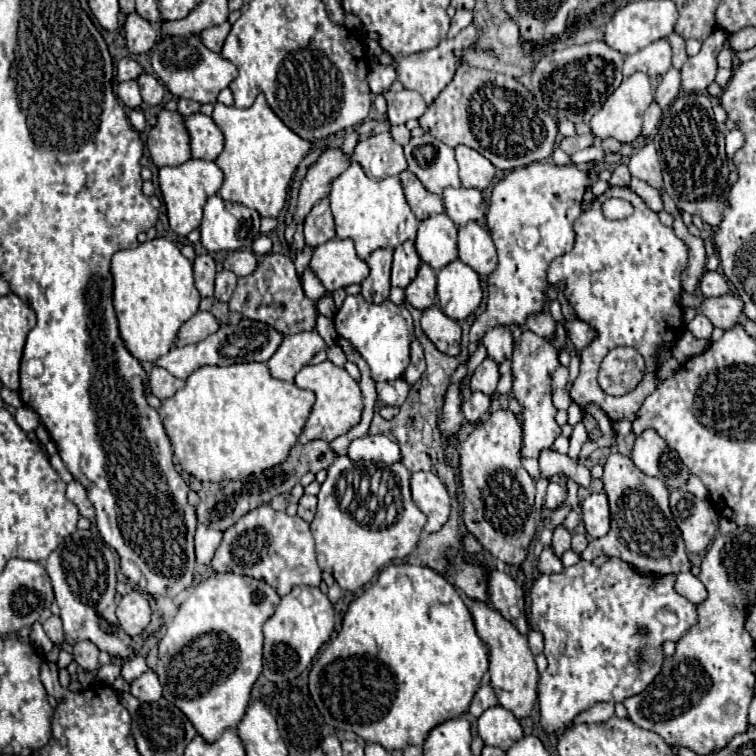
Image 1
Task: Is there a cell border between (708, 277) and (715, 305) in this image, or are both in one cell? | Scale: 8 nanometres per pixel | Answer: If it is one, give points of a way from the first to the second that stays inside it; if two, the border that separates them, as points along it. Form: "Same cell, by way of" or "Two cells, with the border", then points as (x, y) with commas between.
Two cells, with the border (702, 297), (723, 296), (728, 295), (732, 292)

